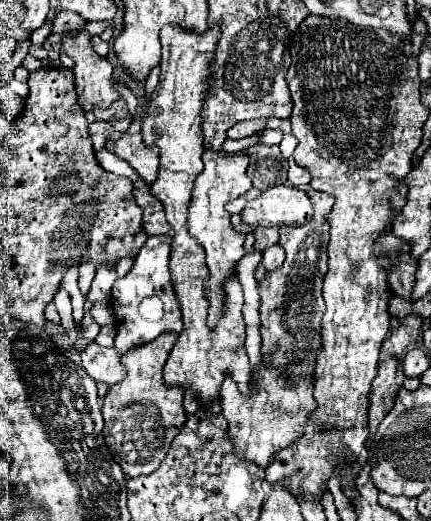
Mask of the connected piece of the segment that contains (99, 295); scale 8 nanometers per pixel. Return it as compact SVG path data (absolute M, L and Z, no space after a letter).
M99 265L97 267L97 275L93 279L93 285L91 285L91 291L87 293L87 301L107 301L109 299L109 293L111 293L111 287L117 279L117 271L115 271L115 265L111 267L103 267Z

